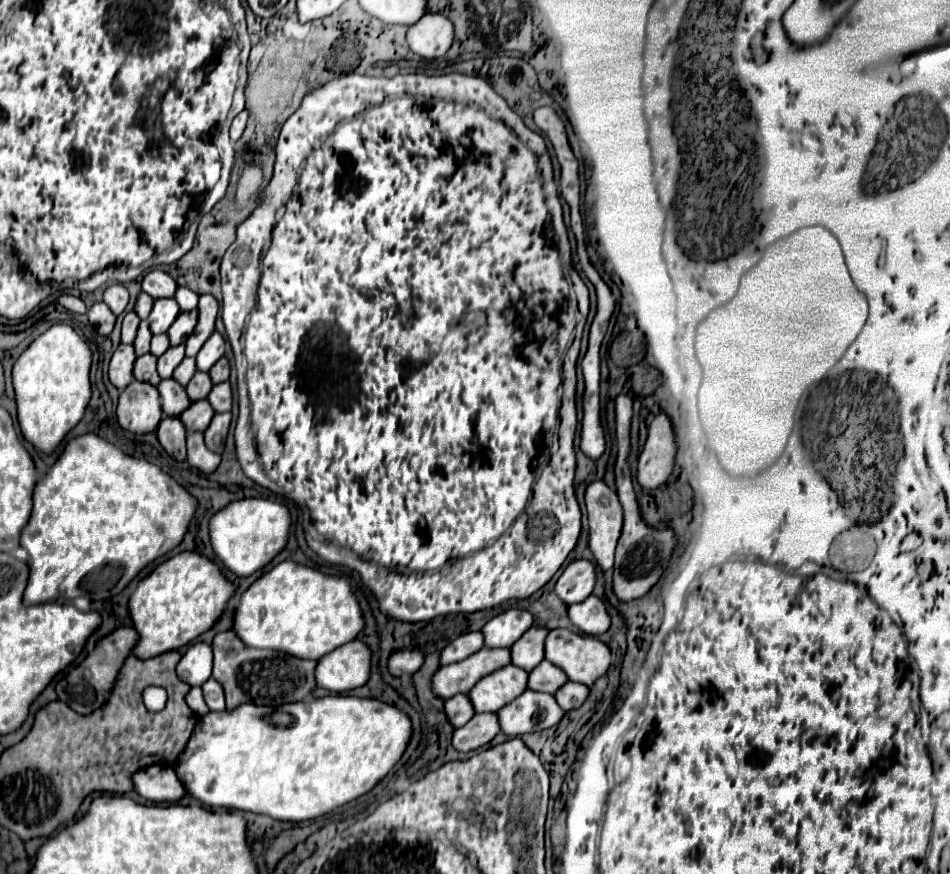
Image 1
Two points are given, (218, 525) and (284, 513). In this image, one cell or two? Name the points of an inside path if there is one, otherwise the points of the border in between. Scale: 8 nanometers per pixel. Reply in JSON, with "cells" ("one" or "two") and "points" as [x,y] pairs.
{"cells":"one","points":[[233,531],[257,513]]}

